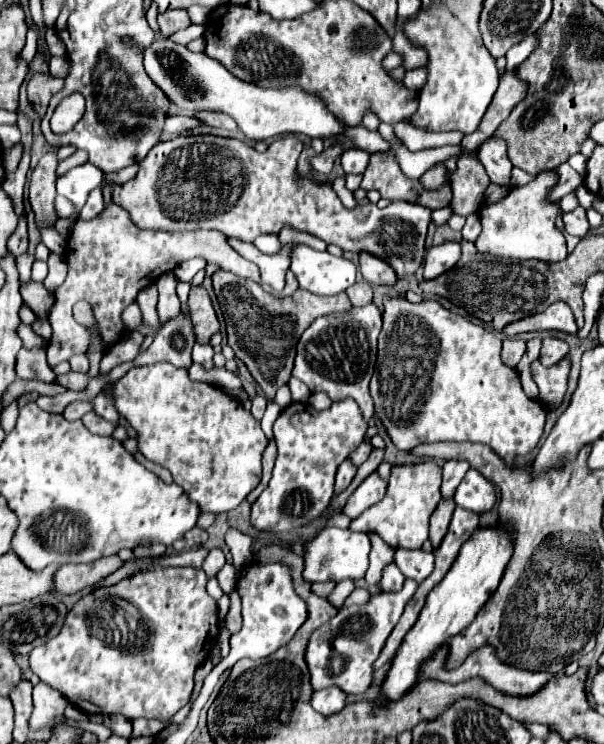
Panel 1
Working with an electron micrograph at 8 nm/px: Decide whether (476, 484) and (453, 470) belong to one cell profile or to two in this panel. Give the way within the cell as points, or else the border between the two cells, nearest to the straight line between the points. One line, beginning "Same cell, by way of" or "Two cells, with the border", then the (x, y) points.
Two cells, with the border (453, 497), (454, 493), (456, 492), (456, 489), (460, 486), (460, 483), (463, 481), (463, 478), (466, 476), (466, 473), (469, 472), (471, 468)

